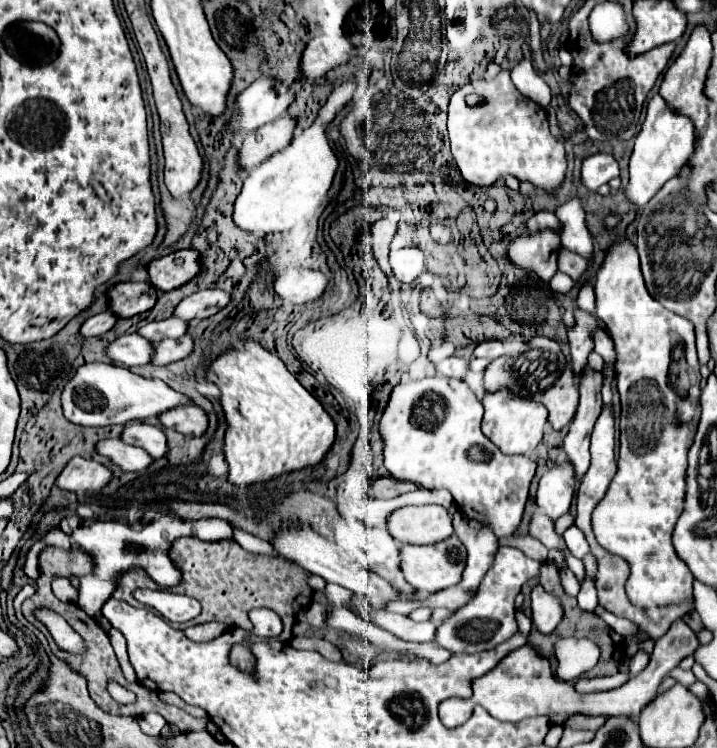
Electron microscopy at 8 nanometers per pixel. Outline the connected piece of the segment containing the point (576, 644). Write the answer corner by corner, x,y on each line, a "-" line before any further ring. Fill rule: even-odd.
570,637
555,644
555,656
559,660
557,678
571,682
579,679
597,664
600,648
589,639

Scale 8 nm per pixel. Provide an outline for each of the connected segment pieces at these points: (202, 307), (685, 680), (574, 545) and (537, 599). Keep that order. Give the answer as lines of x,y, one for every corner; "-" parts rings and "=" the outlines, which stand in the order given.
199,290
179,302
179,306
175,308
175,316
187,322
193,318
203,320
217,314
229,302
231,302
231,296
227,296
227,292
223,290
=
675,668
669,676
677,678
683,686
691,686
691,684
695,684
695,682
697,682
697,678
693,676
693,672
691,672
691,670
681,670
681,668
=
575,526
567,528
563,532
563,538
565,538
567,548
573,552
573,556
583,558
589,552
589,544
587,544
587,540
585,540
585,536
583,536
583,532
579,528
575,528
=
535,586
531,592
533,602
533,624
543,634
551,634
563,618
563,606
555,594
545,592
543,586

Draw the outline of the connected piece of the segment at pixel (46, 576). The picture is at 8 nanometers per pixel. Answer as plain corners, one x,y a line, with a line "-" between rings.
47,548
41,554
41,576
37,580
37,588
43,588
43,602
51,604
51,580
53,576
83,576
91,572
91,558
81,548
71,550
59,550
59,548

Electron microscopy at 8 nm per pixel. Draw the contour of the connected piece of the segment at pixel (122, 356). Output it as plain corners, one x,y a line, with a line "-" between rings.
139,334
119,336
113,344
109,344
107,354
111,360
131,368
131,366
147,366
151,364
155,352
155,344

